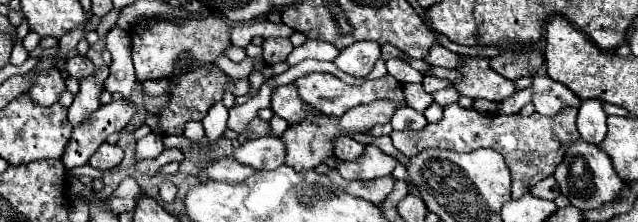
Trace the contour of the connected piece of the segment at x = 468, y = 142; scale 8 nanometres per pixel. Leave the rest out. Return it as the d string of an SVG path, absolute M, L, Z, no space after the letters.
M457 103L445 107L445 115L439 123L427 125L423 131L393 131L393 147L401 151L405 157L415 157L423 149L449 149L459 153L469 153L481 147L489 147L499 151L505 157L505 163L511 171L513 199L523 197L531 191L531 187L553 175L555 167L563 161L565 151L579 139L577 127L577 109L565 109L555 117L543 117L533 113L529 117L523 115L481 115L475 109L461 109Z

